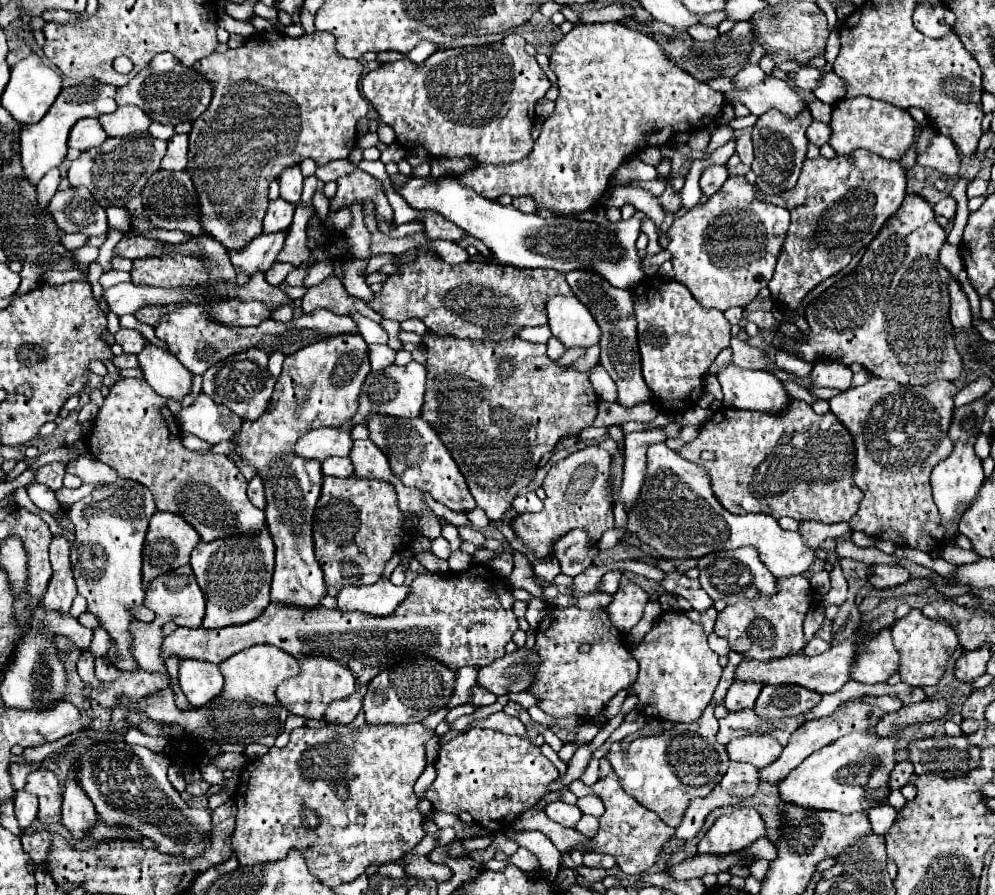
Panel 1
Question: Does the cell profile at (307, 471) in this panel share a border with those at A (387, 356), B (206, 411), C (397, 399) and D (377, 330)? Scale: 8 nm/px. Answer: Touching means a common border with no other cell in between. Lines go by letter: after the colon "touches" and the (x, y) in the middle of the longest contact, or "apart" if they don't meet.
A: touches (369, 359)
B: touches (240, 429)
C: touches (359, 395)
D: touches (363, 338)

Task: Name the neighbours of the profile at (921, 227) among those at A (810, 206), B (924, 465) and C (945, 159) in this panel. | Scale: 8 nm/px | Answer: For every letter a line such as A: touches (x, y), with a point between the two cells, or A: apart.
A: touches (886, 220)
B: touches (911, 385)
C: apart

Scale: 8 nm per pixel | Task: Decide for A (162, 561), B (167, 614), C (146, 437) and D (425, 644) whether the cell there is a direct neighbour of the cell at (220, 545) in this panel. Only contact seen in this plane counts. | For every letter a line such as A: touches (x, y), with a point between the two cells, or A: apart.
A: touches (192, 550)
B: touches (202, 592)
C: touches (233, 535)
D: touches (237, 625)

